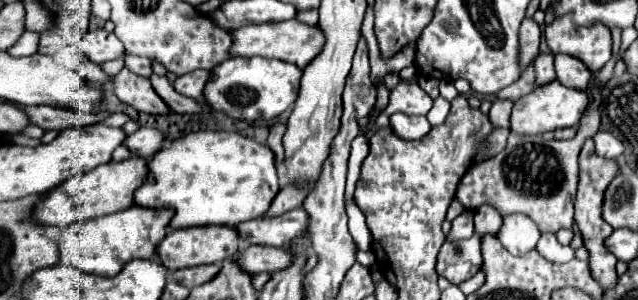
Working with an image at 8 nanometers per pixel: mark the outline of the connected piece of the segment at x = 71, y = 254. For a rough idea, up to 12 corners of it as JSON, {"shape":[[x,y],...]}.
{"shape":[[129,206],[75,222],[59,264],[115,276],[155,258],[173,212]]}

